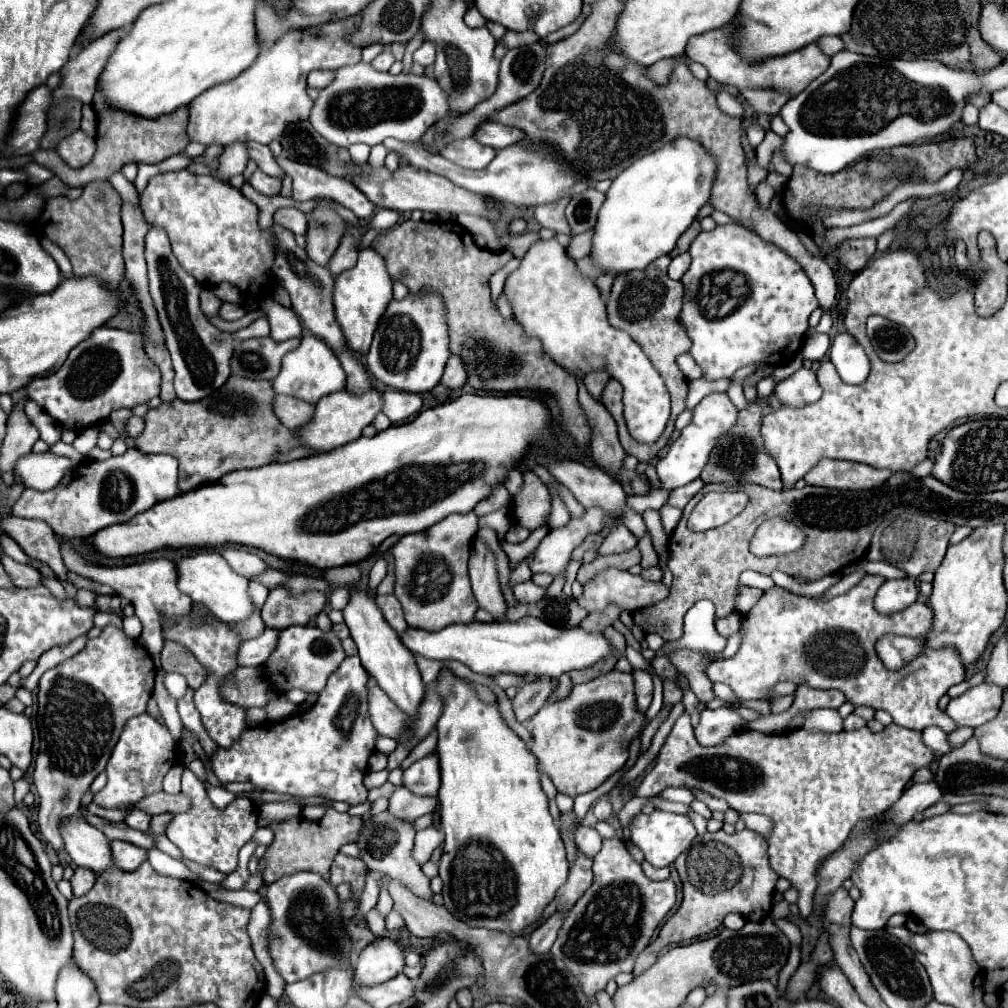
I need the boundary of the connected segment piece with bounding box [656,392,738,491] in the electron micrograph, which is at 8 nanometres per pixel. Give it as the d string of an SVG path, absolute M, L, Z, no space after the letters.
M715 392L703 398L694 407L694 419L692 419L692 423L686 425L680 431L680 437L672 443L672 447L668 449L668 453L656 465L658 479L660 479L660 487L658 489L672 491L676 487L688 485L690 481L698 479L702 467L708 463L710 451L716 445L716 439L720 435L724 435L724 431L728 431L728 427L732 427L736 423L736 415L738 415L738 409L734 407L726 393Z

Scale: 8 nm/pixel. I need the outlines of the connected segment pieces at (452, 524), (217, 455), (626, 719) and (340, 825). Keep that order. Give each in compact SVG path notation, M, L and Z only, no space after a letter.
M474 511L452 513L436 525L400 537L392 547L394 555L394 595L398 597L404 619L410 627L422 631L440 631L452 623L470 623L478 611L478 603L468 579L468 551L470 541L478 531L478 517Z
M230 375L224 387L220 387L220 391L214 391L208 399L202 399L200 403L184 403L180 399L174 399L170 403L162 403L156 409L150 409L144 415L146 429L142 431L140 437L136 437L136 447L144 453L158 451L158 453L176 457L178 485L180 485L180 491L184 493L190 491L192 487L214 483L222 475L232 473L236 469L254 469L254 467L274 463L278 453L296 447L296 437L292 435L290 429L286 429L280 421L276 421L276 415L272 411L272 395L274 395L272 383Z
M610 671L594 681L574 685L564 701L544 705L530 719L530 753L560 793L576 797L596 789L612 773L622 769L628 759L628 745L642 727L642 719L644 715L638 713L634 699L634 677Z
M332 807L326 811L326 815L320 821L308 821L304 817L288 817L284 821L270 821L264 815L258 815L258 827L268 827L274 831L274 841L266 849L264 857L260 859L260 865L264 867L264 881L266 885L274 883L276 879L282 879L286 875L298 873L298 871L312 871L320 873L322 879L328 879L330 865L334 861L334 855L344 843L356 841L360 831L360 817L350 817L348 813L338 813Z

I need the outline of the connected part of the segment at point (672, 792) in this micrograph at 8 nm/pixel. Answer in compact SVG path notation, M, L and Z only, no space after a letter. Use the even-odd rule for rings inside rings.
M666 787L664 791L660 791L662 799L668 799L668 801L678 801L678 803L686 803L690 805L690 801L694 799L694 795L686 789L686 787Z

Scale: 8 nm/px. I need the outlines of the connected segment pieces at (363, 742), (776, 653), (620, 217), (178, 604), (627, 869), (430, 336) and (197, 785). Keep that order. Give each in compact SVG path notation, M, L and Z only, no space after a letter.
M346 657L328 677L318 701L292 721L272 721L242 733L230 749L218 749L212 755L212 769L222 783L250 781L260 791L284 793L292 797L322 795L330 801L356 805L366 801L364 775L368 757L374 751L376 729L368 715L368 671L358 657Z
M866 575L858 585L854 585L844 595L838 595L826 603L812 601L808 597L792 595L784 589L772 589L764 593L764 597L754 605L754 609L744 617L742 621L742 645L738 653L724 661L714 661L708 665L706 675L710 681L728 683L738 699L764 699L768 695L768 689L776 685L778 681L792 681L792 683L808 683L816 689L838 689L846 695L846 699L860 707L872 707L872 709L884 709L892 715L894 723L906 729L922 731L930 725L938 725L946 733L952 733L958 729L958 725L946 715L946 711L940 711L938 701L940 697L952 687L964 681L964 665L960 663L960 657L952 649L940 649L940 651L924 651L920 661L912 661L902 671L886 671L880 659L876 657L874 643L884 633L896 633L896 635L908 635L908 637L924 637L926 629L932 623L932 611L924 603L914 603L904 611L898 611L894 615L882 615L874 609L874 591L880 589L880 585L886 579L880 575Z
M676 139L670 147L662 147L660 151L648 153L640 157L630 167L626 167L610 185L606 193L606 201L598 211L598 219L592 235L592 251L590 259L596 267L600 267L606 275L620 275L634 269L648 267L656 257L668 255L678 237L692 225L700 207L708 201L710 187L714 179L714 159L704 153L704 149L692 139Z
M62 541L62 557L64 557L64 563L70 571L86 575L92 581L110 585L112 589L116 589L116 593L120 597L128 599L134 605L136 615L142 621L143 629L140 639L152 656L161 653L164 646L162 625L160 625L158 613L164 613L168 617L184 617L192 607L192 599L178 589L178 569L168 559L152 559L152 561L144 561L144 563L136 563L136 565L128 565L128 567L98 567L98 565L82 563L80 555L74 553L72 547L64 541Z
M604 839L600 853L594 859L594 883L588 887L588 891L578 899L578 903L568 913L568 919L564 921L564 927L560 929L558 939L552 945L552 955L562 959L566 967L580 979L580 987L584 987L584 995L590 999L600 989L606 987L610 979L614 979L622 971L632 971L636 955L650 943L654 929L660 925L660 921L666 917L666 913L676 903L676 885L672 879L664 881L652 881L644 875L642 867L636 863L622 839Z
M408 293L406 299L392 301L382 315L372 347L366 355L366 369L386 387L408 393L426 393L440 383L448 357L448 329L444 327L442 299L434 293Z
M192 771L182 773L182 791L192 799L192 807L186 813L174 815L174 819L166 831L168 839L184 853L186 859L190 859L198 865L204 865L204 867L212 867L226 875L232 873L238 865L240 847L244 843L248 843L250 837L254 835L254 831L258 829L256 827L258 809L252 807L252 801L244 799L244 797L236 797L226 809L218 809L208 799L204 785Z

